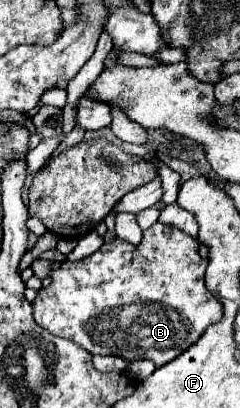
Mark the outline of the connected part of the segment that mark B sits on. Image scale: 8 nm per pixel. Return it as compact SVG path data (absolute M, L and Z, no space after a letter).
M162 222L148 228L142 244L138 246L120 238L114 240L106 242L90 256L78 262L66 260L58 270L54 270L52 282L46 288L40 288L32 302L34 318L38 326L50 334L68 338L90 354L122 356L128 362L148 358L156 366L164 366L192 346L210 324L216 324L222 318L222 304L206 290L204 284L208 262L200 256L198 242L192 236Z

